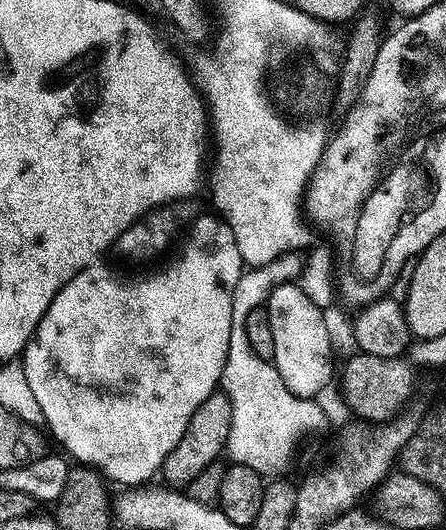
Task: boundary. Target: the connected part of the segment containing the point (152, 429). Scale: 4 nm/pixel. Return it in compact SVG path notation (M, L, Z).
M211 215L200 216L193 222L192 229L180 248L180 256L174 257L161 272L156 272L153 276L140 276L137 280L131 280L128 276L119 276L110 265L104 264L105 262L91 264L74 274L74 278L70 278L70 282L66 282L66 286L62 286L62 290L54 294L54 302L50 302L46 314L42 314L42 318L36 323L34 334L22 353L26 382L38 401L38 407L42 409L46 428L52 431L53 438L65 448L63 451L77 465L96 469L113 485L116 483L124 484L120 486L138 486L148 482L155 472L157 475L163 469L166 454L170 454L170 450L178 446L178 438L186 434L186 426L190 426L194 410L198 410L198 406L202 406L202 402L206 402L206 398L210 398L210 394L217 391L220 375L224 373L226 354L230 346L232 291L245 265L238 254L238 246L234 242L230 226L225 224L219 215Z

